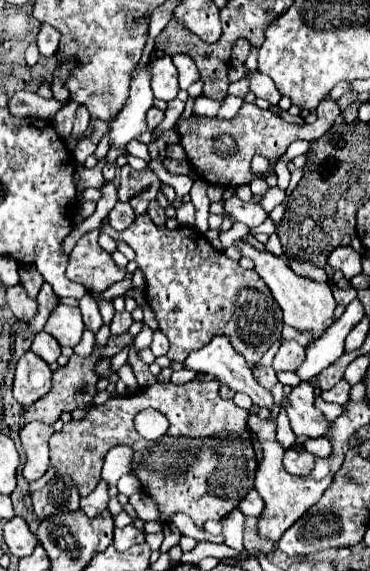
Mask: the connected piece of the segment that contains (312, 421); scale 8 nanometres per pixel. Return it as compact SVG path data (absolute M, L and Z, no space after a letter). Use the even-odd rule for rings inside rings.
M301 383L293 387L291 395L285 399L285 409L295 435L305 437L327 437L333 421L325 419L315 407L315 389L311 383Z

